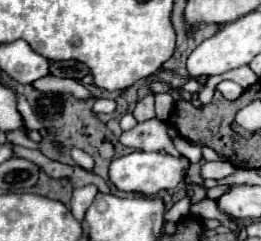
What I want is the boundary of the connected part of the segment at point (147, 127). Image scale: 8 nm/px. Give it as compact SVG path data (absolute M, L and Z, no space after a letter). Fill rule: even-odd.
M150 119L144 123L138 123L134 129L124 131L120 135L120 143L132 149L140 149L140 151L166 151L174 157L181 154L175 149L175 146L168 136L167 126L158 121L158 119Z

